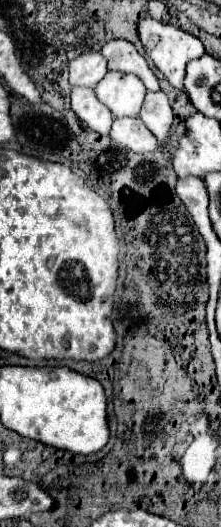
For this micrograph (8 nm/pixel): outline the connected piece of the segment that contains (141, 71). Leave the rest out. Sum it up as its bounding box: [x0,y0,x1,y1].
[101,40,159,92]

